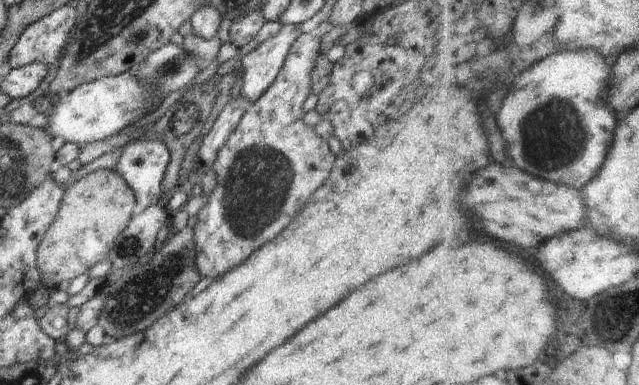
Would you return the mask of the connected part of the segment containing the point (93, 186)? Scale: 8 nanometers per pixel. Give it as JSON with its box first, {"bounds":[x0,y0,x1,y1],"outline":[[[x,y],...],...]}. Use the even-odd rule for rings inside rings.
{"bounds":[37,169,138,286],"outline":[[[99,169],[83,177],[81,180],[76,181],[70,187],[65,190],[61,205],[55,219],[52,221],[50,228],[46,231],[44,238],[40,241],[40,244],[37,248],[37,269],[40,271],[40,274],[43,276],[44,284],[50,286],[57,286],[62,282],[62,280],[72,280],[80,274],[86,274],[89,270],[99,262],[106,260],[108,253],[112,250],[113,242],[124,232],[124,229],[127,227],[127,224],[132,220],[132,217],[138,211],[137,200],[135,199],[135,194],[132,192],[132,189],[126,184],[126,181],[114,170],[114,169]]]}

